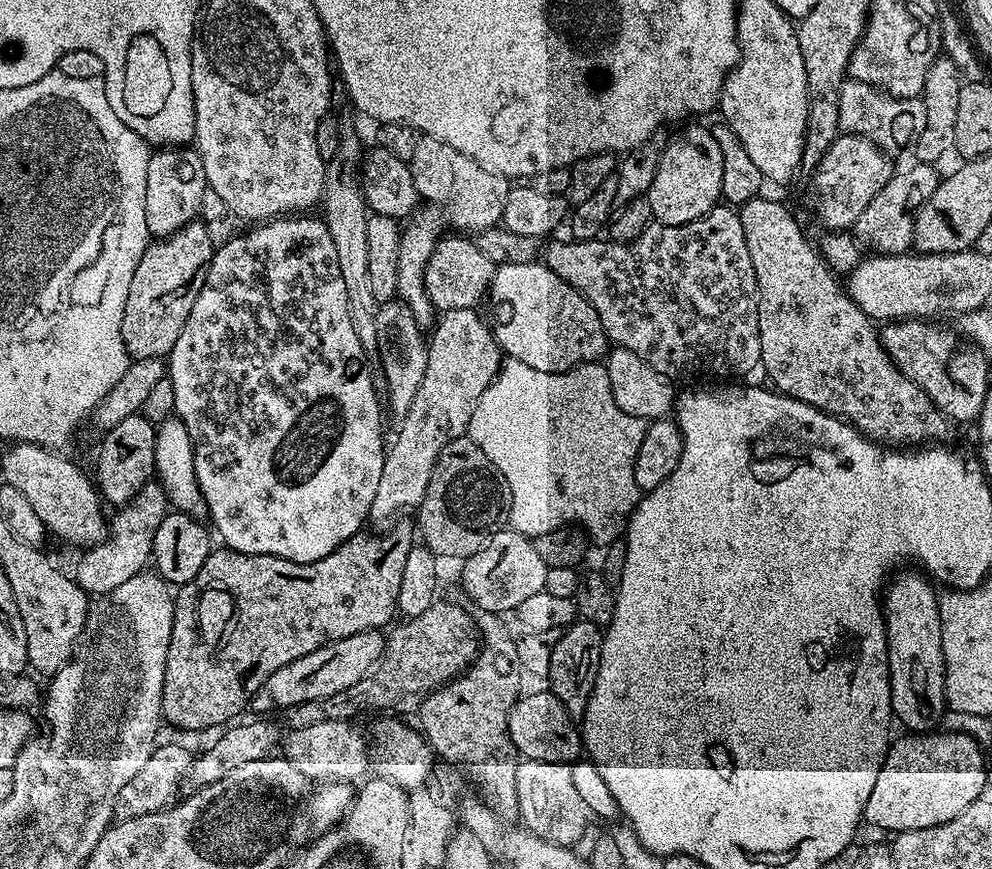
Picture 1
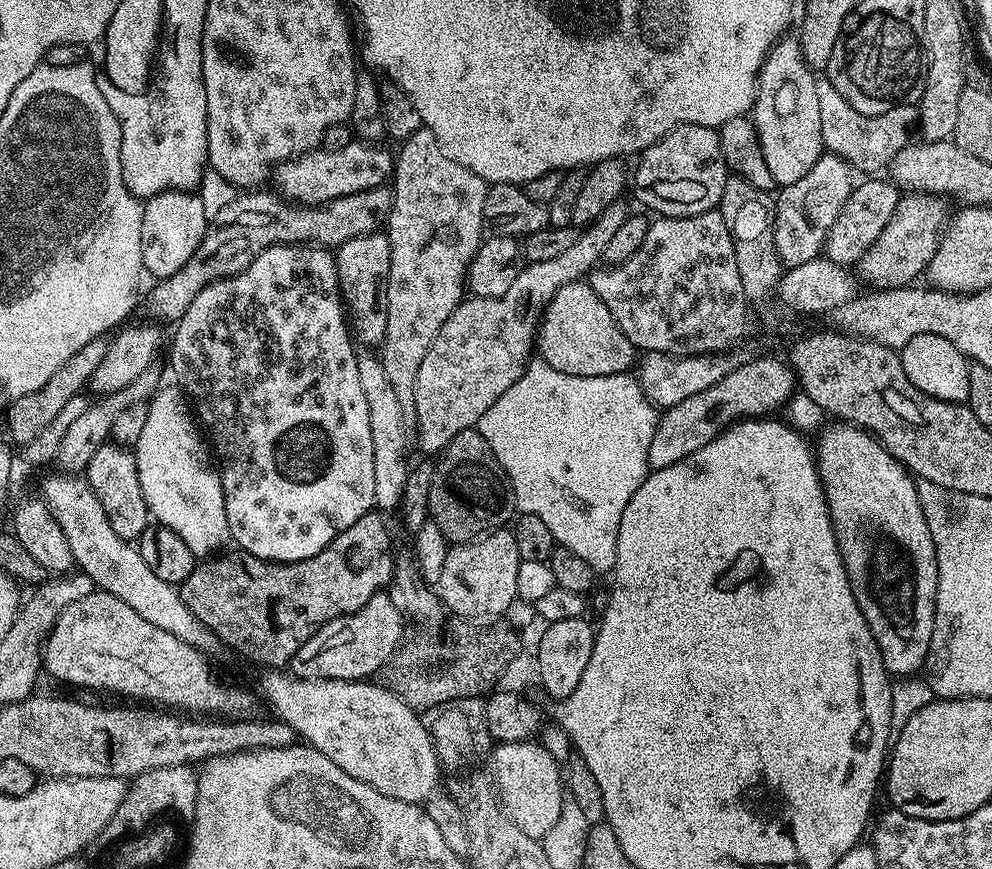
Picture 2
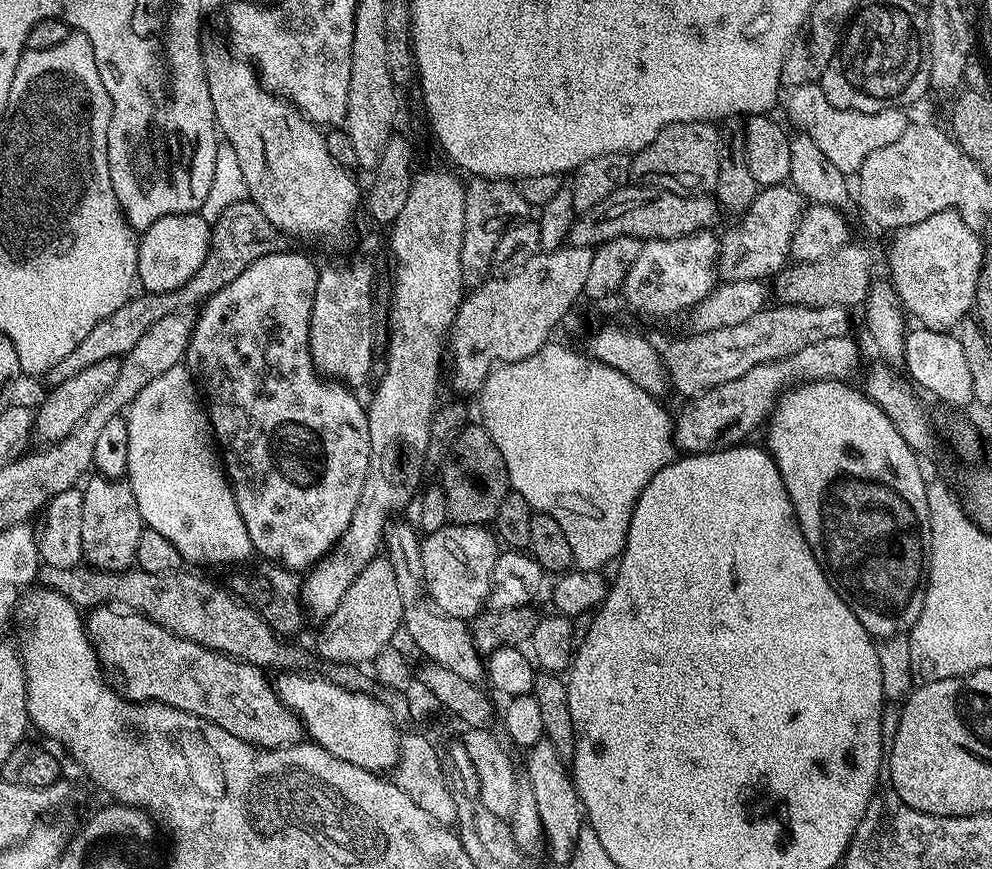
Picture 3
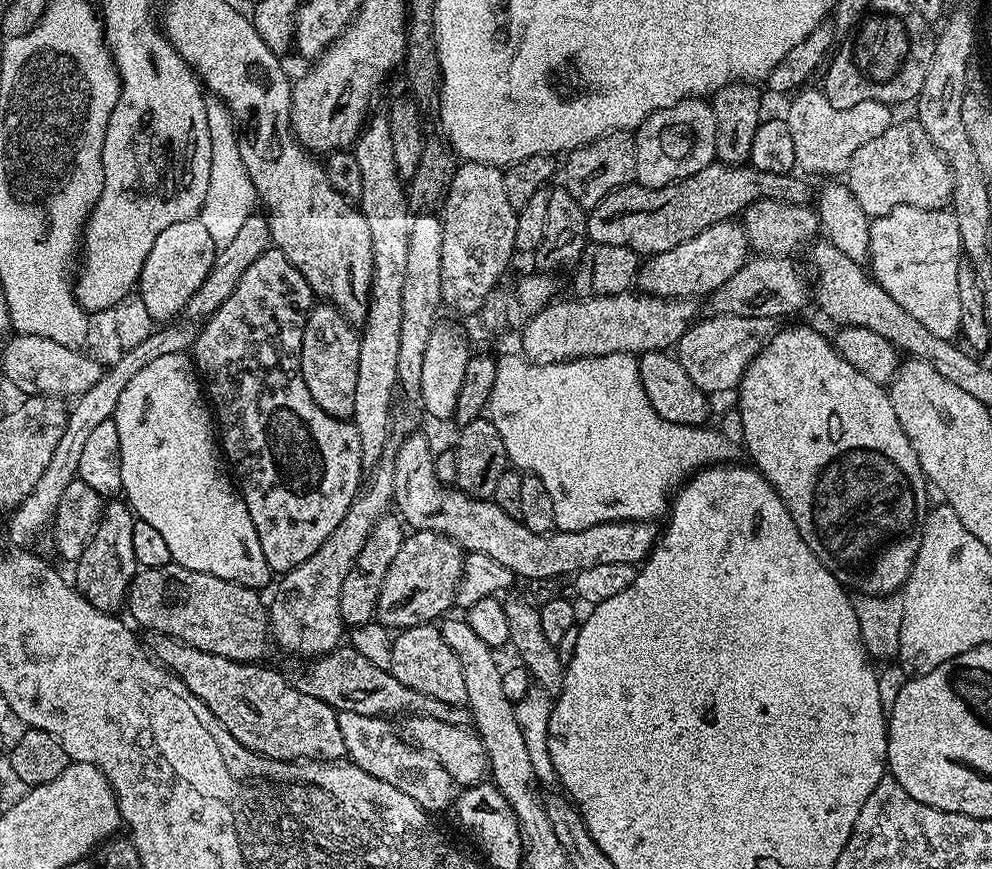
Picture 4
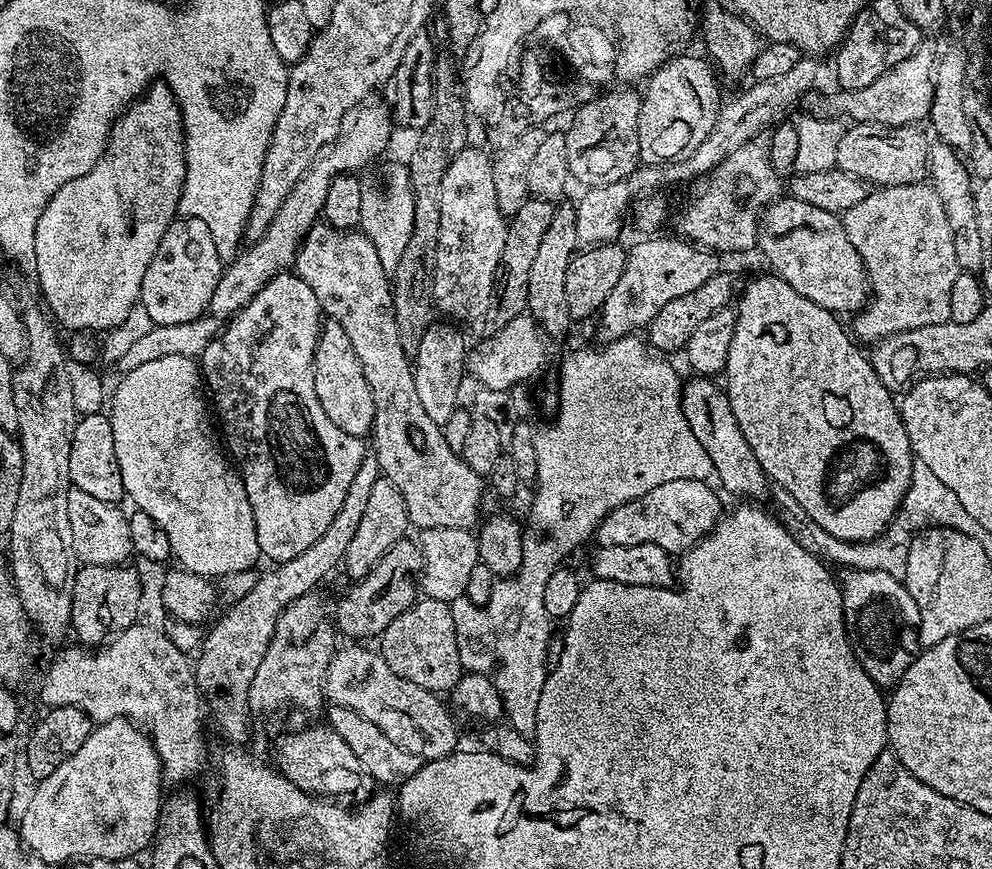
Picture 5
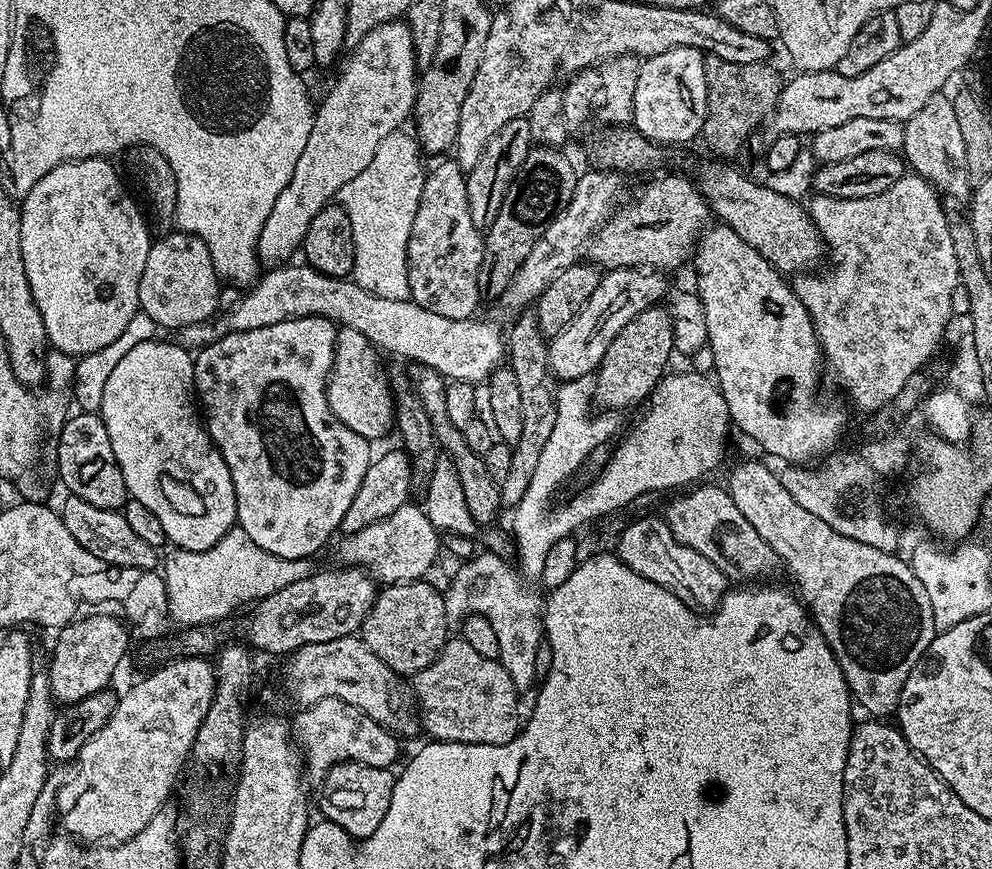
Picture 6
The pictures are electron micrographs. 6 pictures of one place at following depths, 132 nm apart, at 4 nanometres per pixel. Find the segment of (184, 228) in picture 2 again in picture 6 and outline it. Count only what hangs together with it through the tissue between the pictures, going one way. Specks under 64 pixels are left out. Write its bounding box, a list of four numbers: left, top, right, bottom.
[138,230,222,330]

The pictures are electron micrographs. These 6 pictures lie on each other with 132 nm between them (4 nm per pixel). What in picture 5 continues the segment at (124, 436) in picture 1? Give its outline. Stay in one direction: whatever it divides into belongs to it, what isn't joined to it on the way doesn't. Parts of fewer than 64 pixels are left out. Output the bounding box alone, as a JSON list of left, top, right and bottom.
[71,564,140,646]

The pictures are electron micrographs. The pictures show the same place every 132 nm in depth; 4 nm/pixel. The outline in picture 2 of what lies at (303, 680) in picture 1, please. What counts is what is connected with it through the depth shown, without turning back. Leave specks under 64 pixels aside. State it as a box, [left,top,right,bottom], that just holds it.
[291,590,406,681]

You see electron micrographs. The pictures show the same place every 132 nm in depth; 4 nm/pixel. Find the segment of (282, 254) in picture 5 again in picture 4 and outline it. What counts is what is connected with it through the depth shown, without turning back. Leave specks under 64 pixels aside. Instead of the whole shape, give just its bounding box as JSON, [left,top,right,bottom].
[8,322,198,546]

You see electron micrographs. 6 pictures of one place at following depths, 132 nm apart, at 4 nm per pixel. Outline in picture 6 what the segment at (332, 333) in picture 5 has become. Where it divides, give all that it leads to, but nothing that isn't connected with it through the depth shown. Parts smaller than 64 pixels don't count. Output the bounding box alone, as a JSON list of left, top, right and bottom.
[328,328,396,442]

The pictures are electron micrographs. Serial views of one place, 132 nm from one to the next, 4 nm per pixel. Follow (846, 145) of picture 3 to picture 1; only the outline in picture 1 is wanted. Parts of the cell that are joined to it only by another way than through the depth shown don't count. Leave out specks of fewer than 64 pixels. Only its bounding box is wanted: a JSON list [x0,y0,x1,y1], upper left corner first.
[838,79,926,154]

